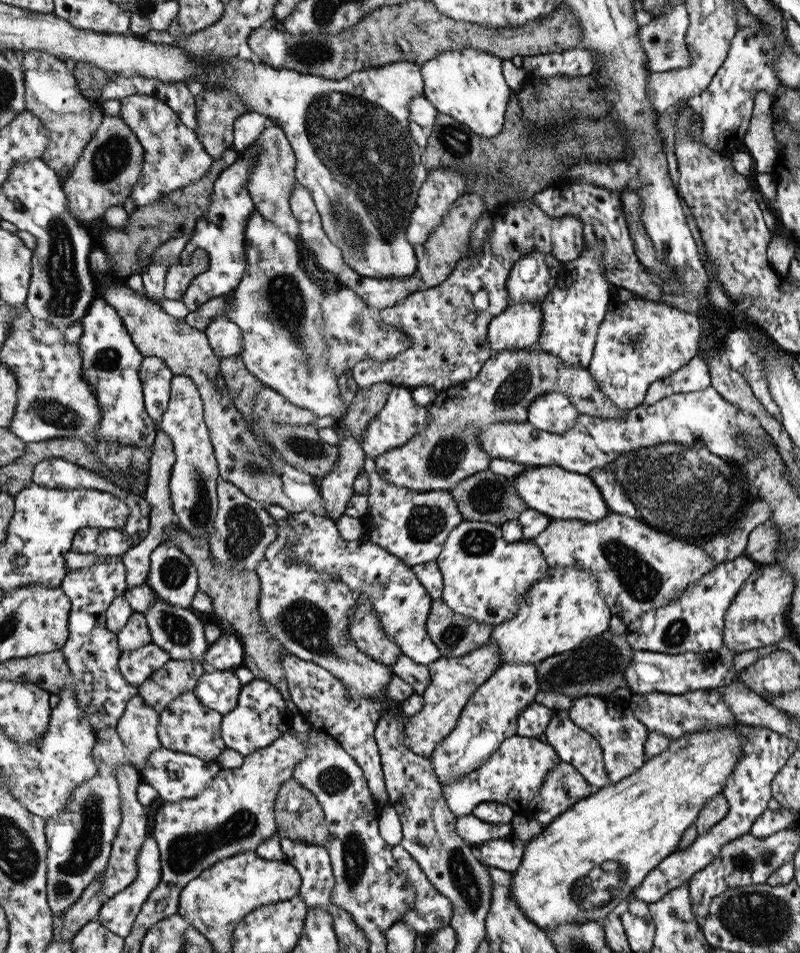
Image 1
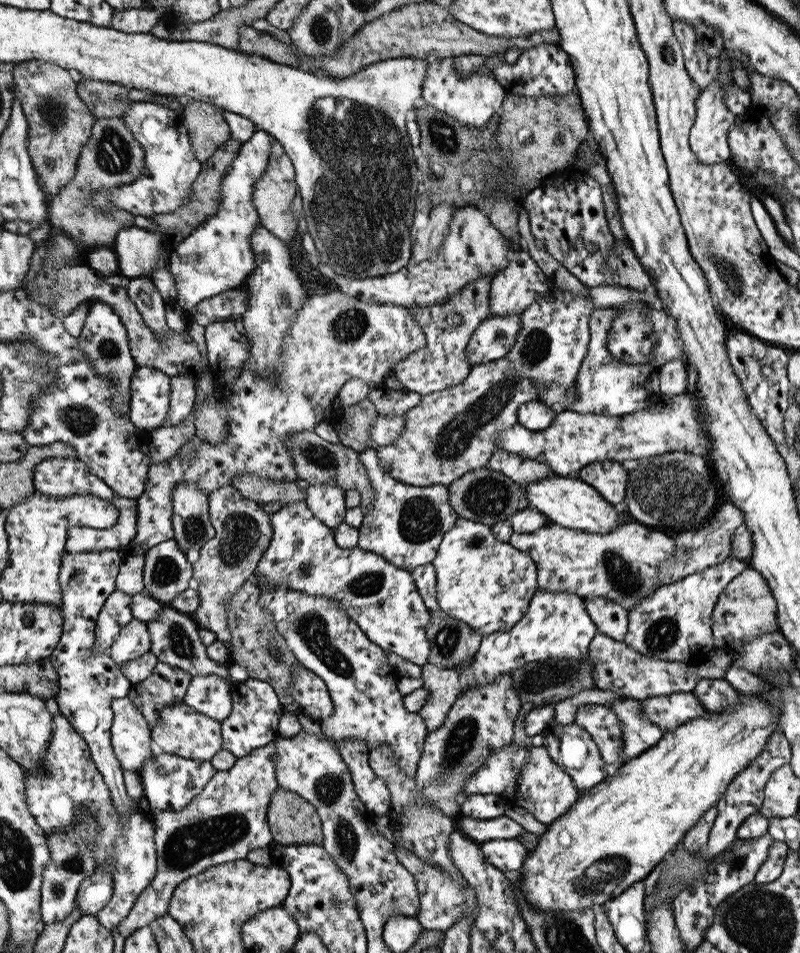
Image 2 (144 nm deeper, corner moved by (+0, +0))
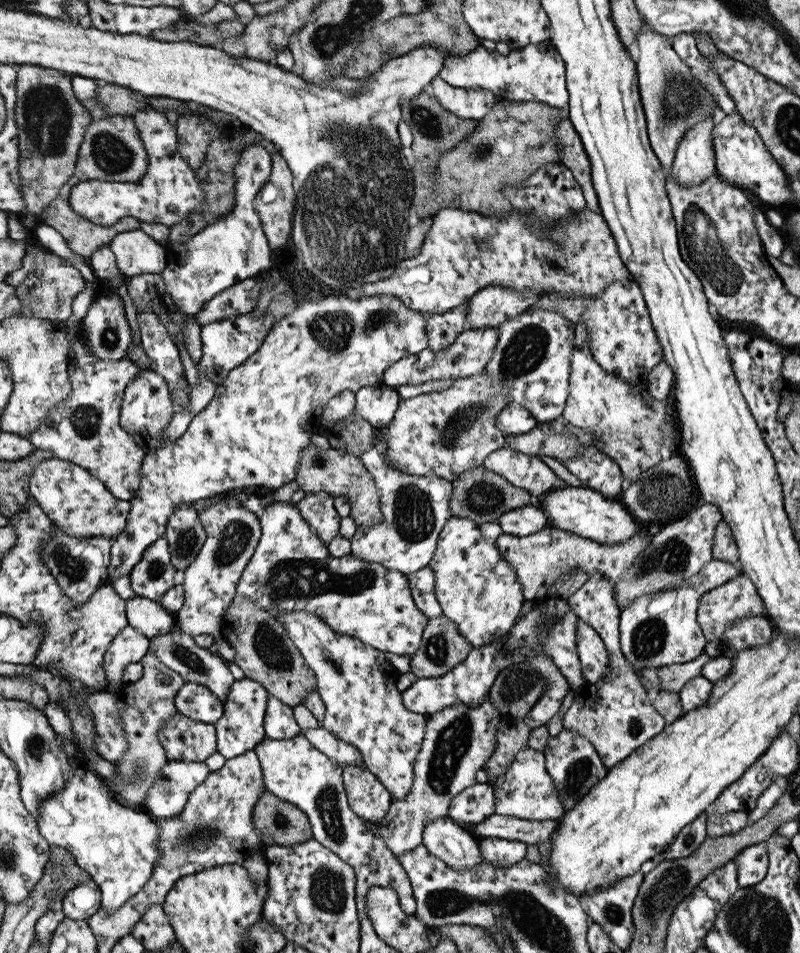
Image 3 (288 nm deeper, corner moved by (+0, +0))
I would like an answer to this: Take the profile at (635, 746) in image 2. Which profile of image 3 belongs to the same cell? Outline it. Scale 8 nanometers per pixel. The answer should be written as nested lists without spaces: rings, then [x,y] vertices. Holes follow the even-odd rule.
[[[591,576],[577,592],[569,596],[567,602],[571,612],[575,612],[581,622],[587,622],[589,626],[593,626],[593,630],[597,630],[597,634],[605,640],[605,650],[609,652],[613,678],[605,680],[605,684],[601,686],[585,684],[581,690],[575,692],[575,700],[563,716],[563,730],[573,730],[589,738],[589,742],[593,742],[593,746],[597,748],[601,762],[605,766],[615,766],[621,760],[625,760],[633,750],[637,750],[647,740],[657,736],[667,724],[653,710],[651,694],[645,692],[633,666],[621,654],[621,642],[619,642],[621,608],[615,600],[613,586],[607,584],[605,578]]]

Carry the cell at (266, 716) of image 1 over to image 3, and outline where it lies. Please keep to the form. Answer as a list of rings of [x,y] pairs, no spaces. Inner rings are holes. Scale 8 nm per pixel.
[[[249,678],[235,680],[235,684],[229,688],[229,696],[223,702],[223,716],[213,724],[217,732],[217,752],[223,758],[235,758],[243,756],[245,752],[251,752],[257,748],[265,738],[265,712],[267,712],[267,700],[269,692],[259,684]]]

